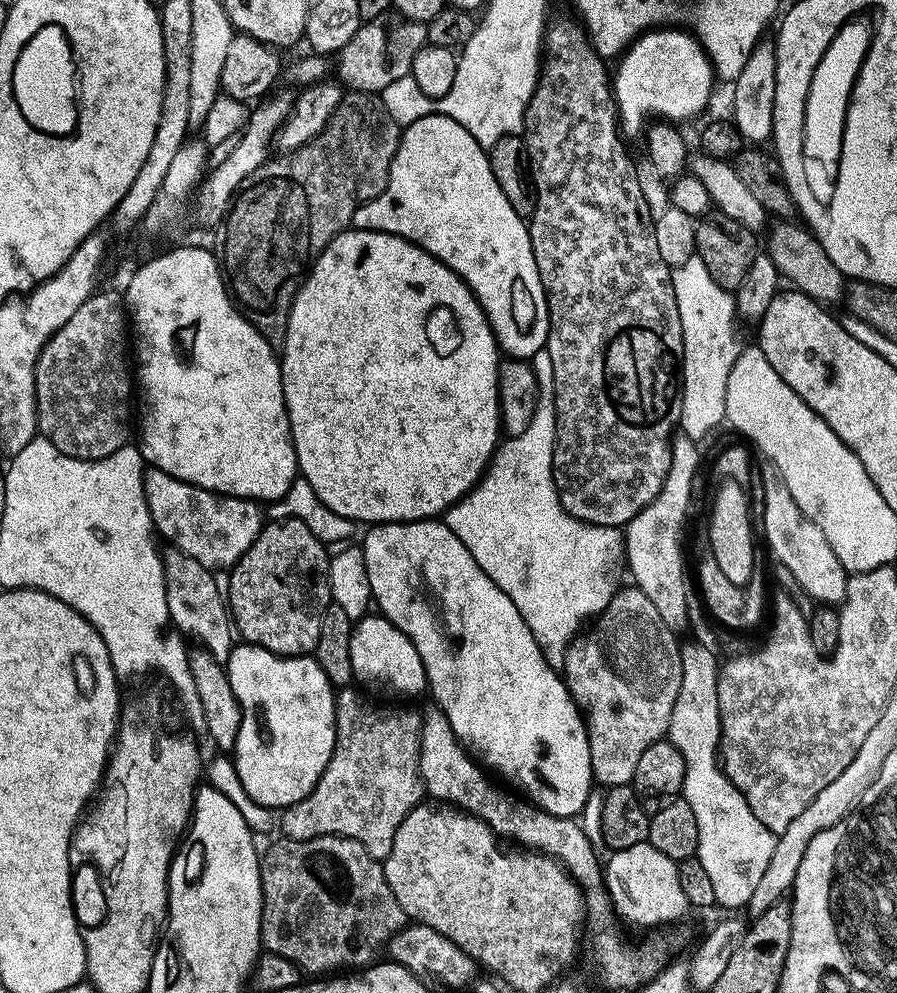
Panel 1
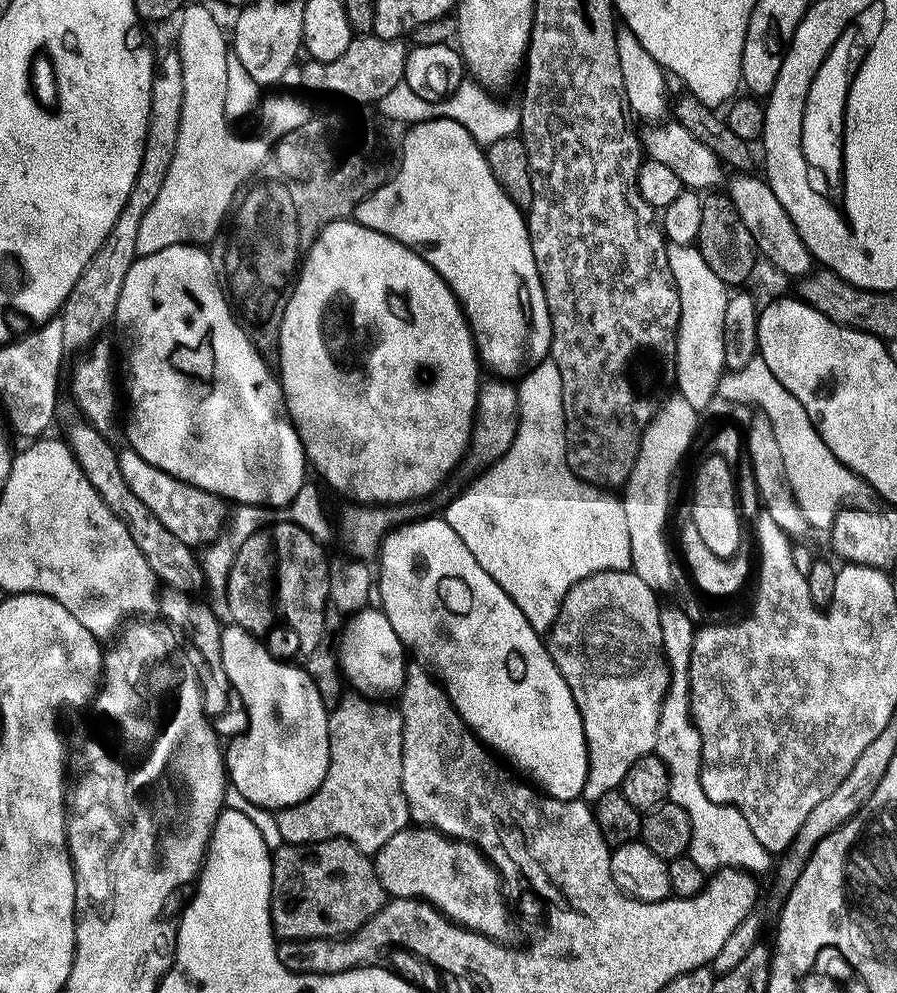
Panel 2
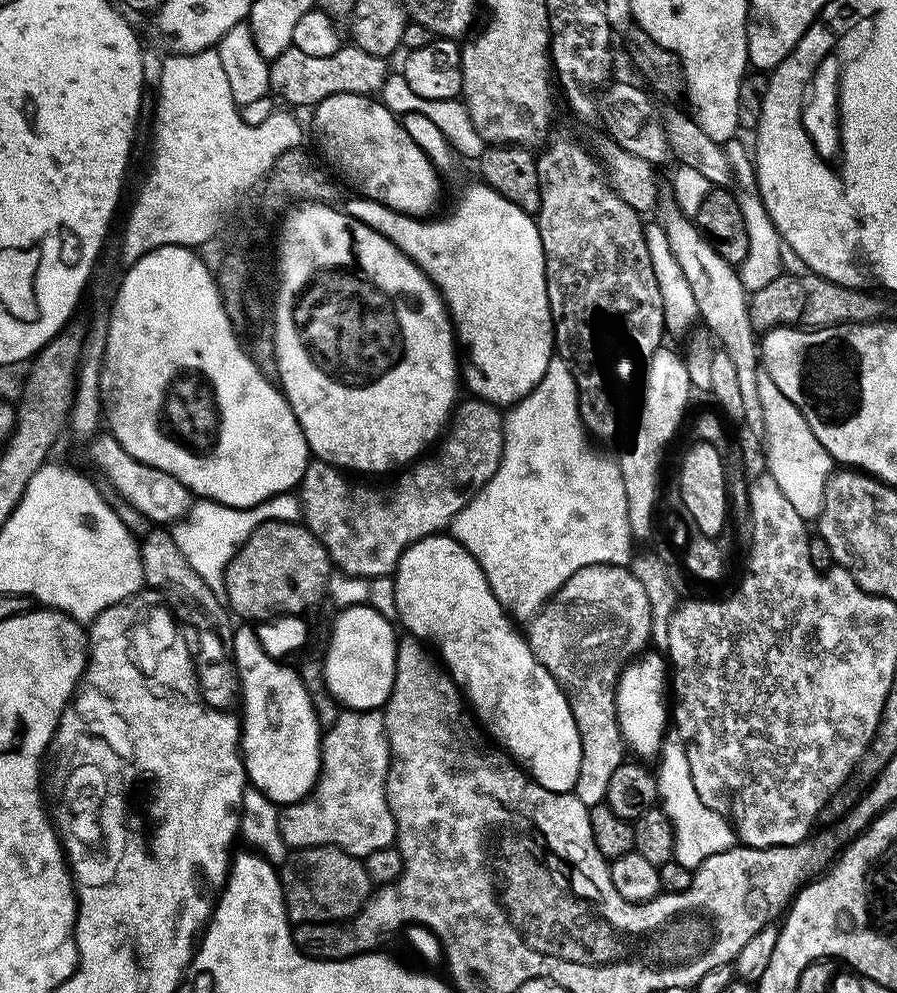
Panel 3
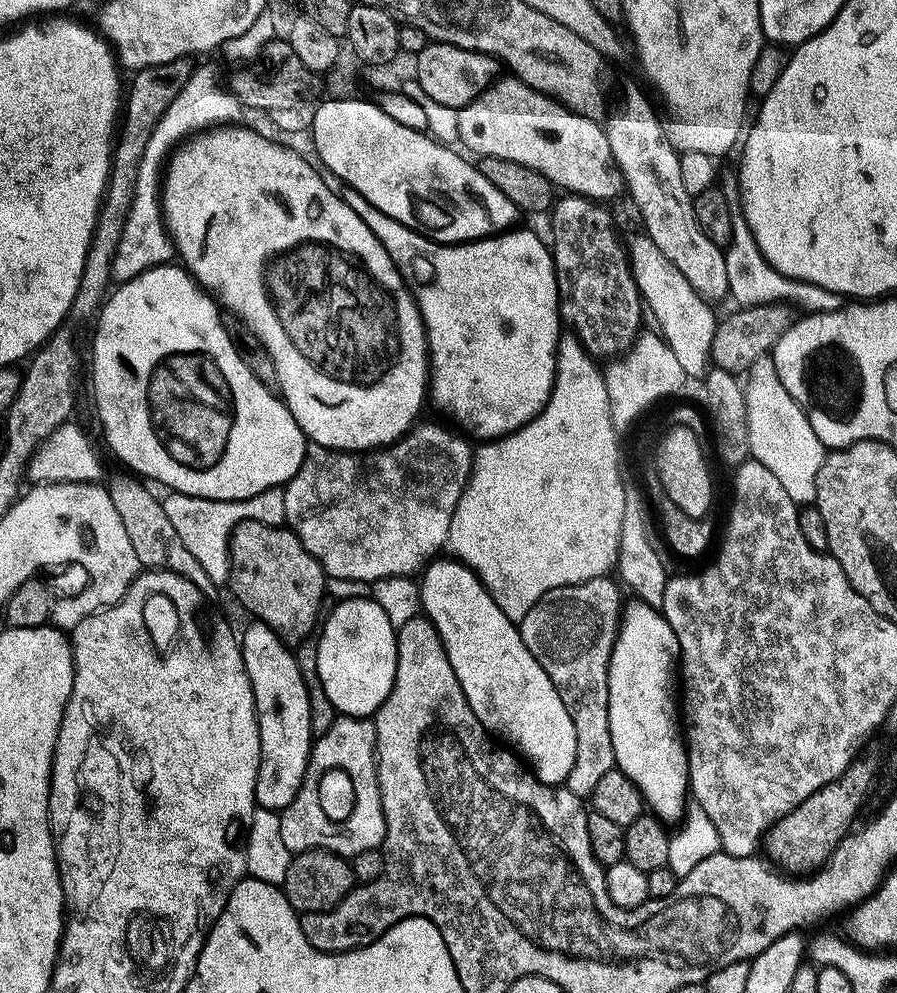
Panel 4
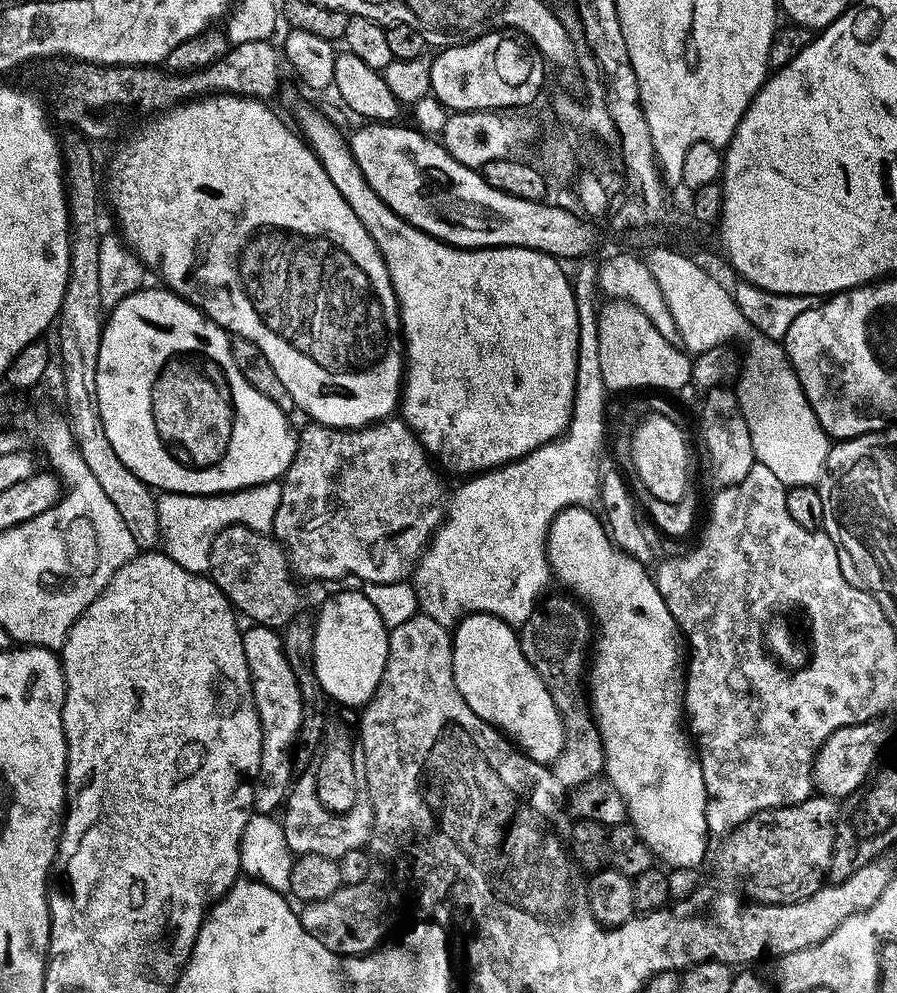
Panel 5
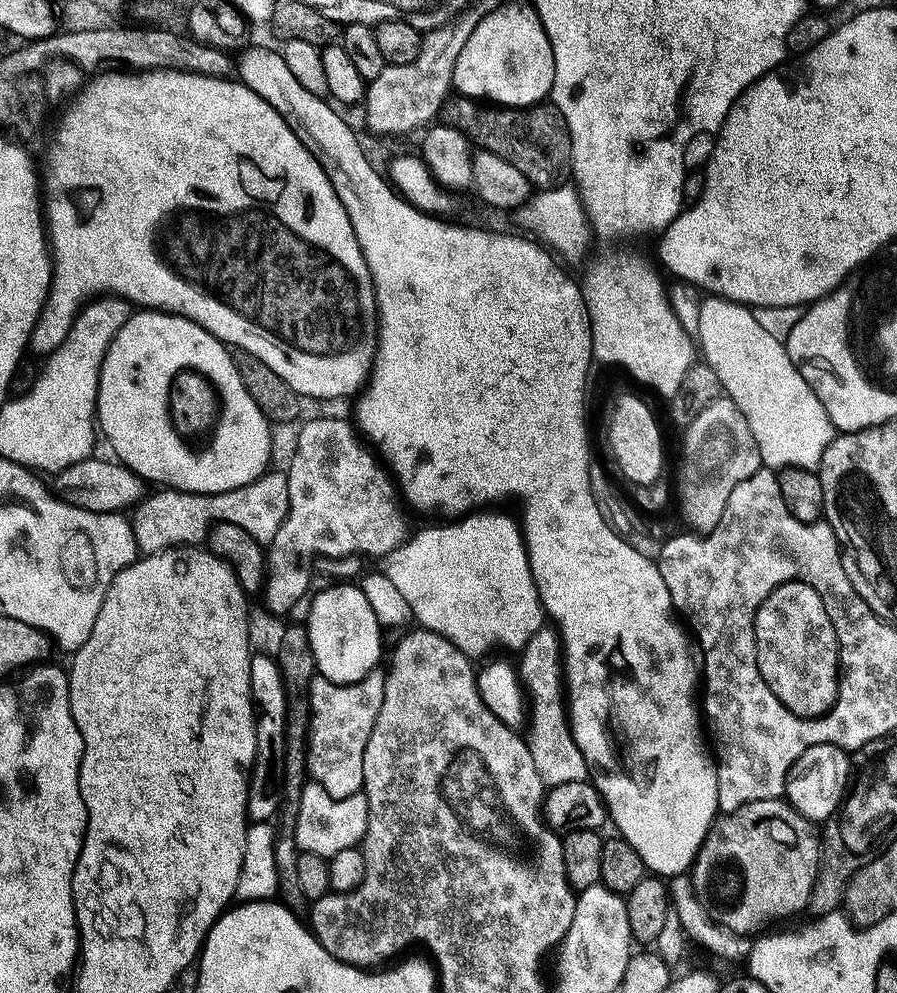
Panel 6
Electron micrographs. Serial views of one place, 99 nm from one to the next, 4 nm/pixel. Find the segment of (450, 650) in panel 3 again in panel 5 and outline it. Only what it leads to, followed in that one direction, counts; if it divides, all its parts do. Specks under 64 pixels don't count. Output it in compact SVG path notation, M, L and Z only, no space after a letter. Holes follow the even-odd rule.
M465 616L454 629L452 653L454 654L454 678L458 682L458 690L462 690L462 698L466 698L466 702L470 702L470 710L474 710L474 714L478 714L478 718L482 718L490 726L494 726L499 732L504 733L528 759L545 766L555 765L556 761L564 754L564 741L566 739L564 723L558 714L558 706L554 706L554 698L550 698L550 690L546 690L546 682L542 682L542 678L534 670L534 666L530 666L526 654L522 654L517 629L493 616Z

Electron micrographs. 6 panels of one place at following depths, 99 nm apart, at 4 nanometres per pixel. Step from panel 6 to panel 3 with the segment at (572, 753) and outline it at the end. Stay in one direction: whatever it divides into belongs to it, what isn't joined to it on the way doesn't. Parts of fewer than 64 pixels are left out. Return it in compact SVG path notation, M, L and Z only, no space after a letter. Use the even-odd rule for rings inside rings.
M599 564L586 570L578 570L578 574L574 574L574 578L570 578L570 582L566 582L566 586L562 586L556 597L527 625L526 639L534 658L538 658L542 666L546 666L560 689L568 695L570 710L582 738L582 770L578 774L578 786L574 794L589 809L607 801L610 780L614 778L618 766L626 763L626 745L620 729L616 692L620 688L624 669L633 663L634 658L649 651L652 620L654 614L650 610L646 586L638 582L631 567L615 568L609 564Z

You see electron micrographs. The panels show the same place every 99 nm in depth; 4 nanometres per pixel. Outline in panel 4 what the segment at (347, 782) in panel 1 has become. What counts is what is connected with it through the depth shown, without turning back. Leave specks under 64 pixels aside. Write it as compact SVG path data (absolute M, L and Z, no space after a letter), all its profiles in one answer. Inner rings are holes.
M340 716L334 722L334 726L330 726L330 730L326 730L326 734L313 743L312 757L308 763L308 773L304 779L302 790L298 794L298 798L294 798L292 805L280 813L282 838L286 842L286 850L290 850L293 854L319 850L321 852L333 852L345 858L355 858L367 852L383 849L386 838L386 818L384 817L384 807L380 794L380 779L374 763L375 746L375 723L371 719L354 716ZM328 771L345 771L350 776L351 781L354 782L354 795L357 798L357 804L354 806L354 812L350 815L349 820L341 824L326 818L318 800L320 779Z

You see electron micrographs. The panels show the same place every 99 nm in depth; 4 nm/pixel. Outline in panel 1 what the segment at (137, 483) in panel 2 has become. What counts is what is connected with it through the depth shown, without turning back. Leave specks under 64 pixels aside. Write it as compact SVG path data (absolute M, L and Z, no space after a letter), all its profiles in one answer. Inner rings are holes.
M152 468L145 473L144 489L157 533L213 572L220 567L225 570L235 568L266 526L263 507L257 501L218 496L215 492L184 483L160 469Z

